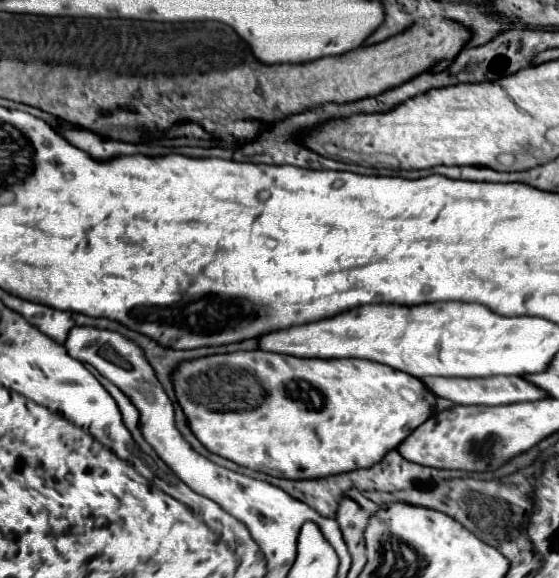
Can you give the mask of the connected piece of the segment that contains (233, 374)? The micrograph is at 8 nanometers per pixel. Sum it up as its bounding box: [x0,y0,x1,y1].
[173,349,437,479]

